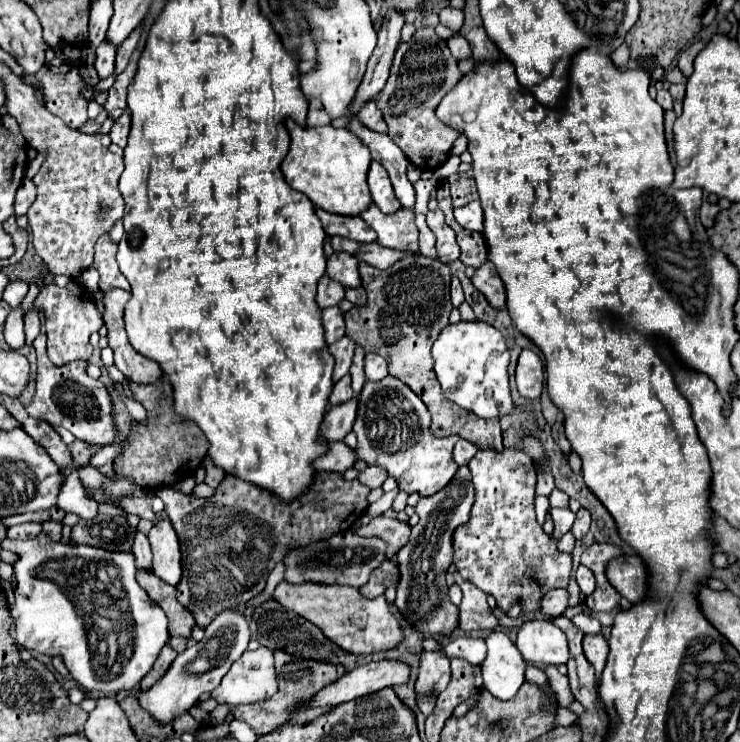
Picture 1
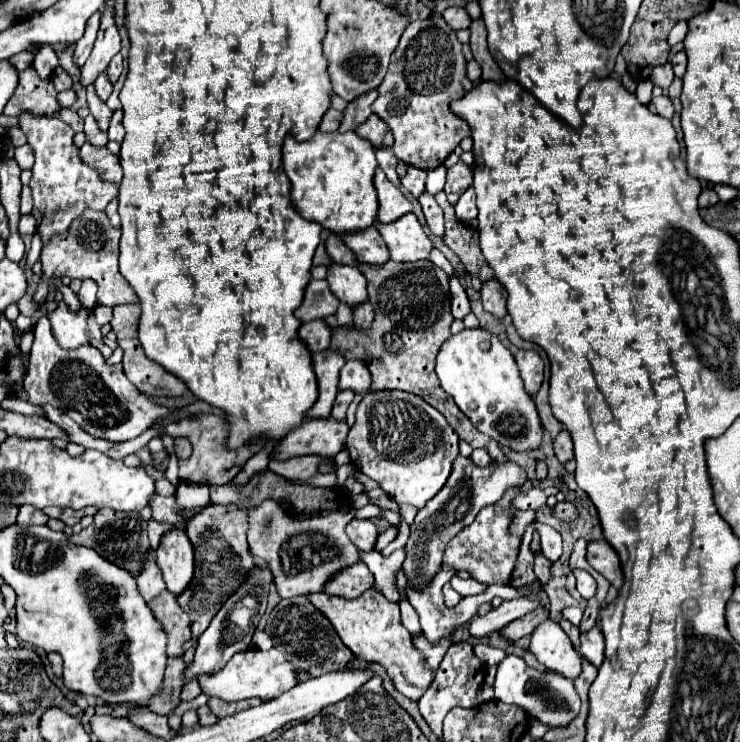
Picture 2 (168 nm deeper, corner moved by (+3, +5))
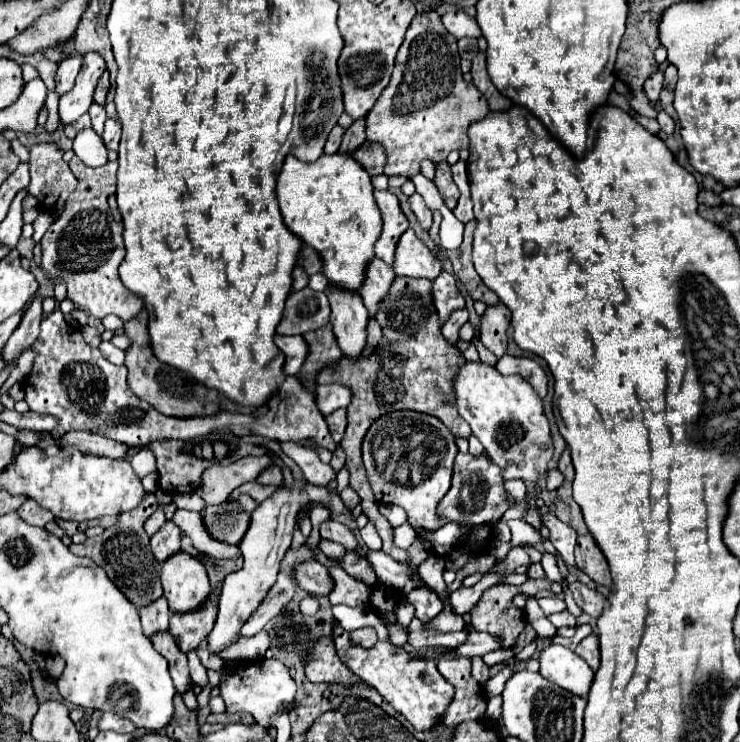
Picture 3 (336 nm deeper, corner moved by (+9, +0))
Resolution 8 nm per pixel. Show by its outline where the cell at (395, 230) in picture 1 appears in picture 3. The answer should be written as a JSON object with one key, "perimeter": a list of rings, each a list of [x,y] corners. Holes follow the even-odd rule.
{"perimeter":[[[408,229],[396,249],[396,263],[394,263],[396,275],[406,277],[422,277],[434,281],[442,273],[442,263],[438,257],[414,235],[412,229]]]}

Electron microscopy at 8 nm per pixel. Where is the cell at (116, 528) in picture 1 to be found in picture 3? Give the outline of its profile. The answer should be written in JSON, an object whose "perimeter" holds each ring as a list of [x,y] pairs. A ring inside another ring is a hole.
{"perimeter":[[[146,493],[146,499],[142,499],[142,503],[138,507],[120,513],[120,519],[118,519],[118,523],[114,527],[106,529],[102,535],[94,537],[94,539],[86,539],[82,545],[70,545],[70,551],[74,555],[88,557],[94,563],[98,563],[98,567],[102,567],[106,571],[106,575],[110,577],[110,581],[138,609],[142,609],[146,603],[152,603],[154,599],[158,599],[158,597],[164,595],[162,593],[162,585],[160,585],[162,563],[154,557],[154,553],[150,549],[150,537],[144,531],[144,521],[156,509],[158,509],[156,495],[154,493]]]}

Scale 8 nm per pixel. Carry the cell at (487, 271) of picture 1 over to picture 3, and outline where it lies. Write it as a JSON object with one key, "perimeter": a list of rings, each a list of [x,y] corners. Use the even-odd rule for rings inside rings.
{"perimeter":[[[498,303],[488,307],[480,321],[480,341],[500,359],[506,353],[508,345],[508,327],[510,327],[510,311]]]}

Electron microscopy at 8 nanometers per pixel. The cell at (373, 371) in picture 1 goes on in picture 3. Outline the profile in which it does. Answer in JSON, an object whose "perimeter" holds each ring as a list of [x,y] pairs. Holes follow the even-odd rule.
{"perimeter":[[[334,383],[334,385],[318,385],[316,387],[316,407],[324,417],[340,407],[346,407],[350,403],[350,399],[352,399],[352,393],[344,385]]]}

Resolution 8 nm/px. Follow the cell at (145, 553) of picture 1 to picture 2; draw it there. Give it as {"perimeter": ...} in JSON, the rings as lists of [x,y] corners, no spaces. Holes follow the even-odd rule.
{"perimeter":[[[148,550],[148,562],[144,562],[144,570],[140,570],[136,582],[138,582],[140,594],[146,598],[146,602],[150,602],[154,596],[158,596],[162,590],[166,590],[152,550]]]}

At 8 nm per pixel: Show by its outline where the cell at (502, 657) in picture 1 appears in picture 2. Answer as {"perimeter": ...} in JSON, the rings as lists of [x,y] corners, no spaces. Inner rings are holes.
{"perimeter":[[[508,654],[496,666],[494,694],[496,694],[496,700],[522,706],[530,718],[536,718],[548,726],[566,726],[580,712],[580,698],[574,690],[572,680],[568,680],[560,674],[554,674],[554,672],[544,674],[534,668],[528,668],[526,662],[516,654]]]}

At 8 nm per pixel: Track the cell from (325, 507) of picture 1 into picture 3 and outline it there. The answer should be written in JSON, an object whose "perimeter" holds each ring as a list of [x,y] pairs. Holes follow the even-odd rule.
{"perimeter":[[[212,591],[206,603],[202,605],[202,609],[170,617],[168,631],[174,637],[180,651],[188,653],[196,649],[206,639],[206,635],[212,631],[216,623],[216,601],[218,601],[218,593]]]}

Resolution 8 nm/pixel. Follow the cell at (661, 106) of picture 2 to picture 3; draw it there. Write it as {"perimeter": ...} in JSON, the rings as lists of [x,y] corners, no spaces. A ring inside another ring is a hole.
{"perimeter":[[[660,111],[660,113],[658,113],[658,123],[660,123],[662,133],[666,133],[666,135],[672,135],[672,133],[674,133],[676,123],[674,123],[674,119],[672,119],[666,111]]]}

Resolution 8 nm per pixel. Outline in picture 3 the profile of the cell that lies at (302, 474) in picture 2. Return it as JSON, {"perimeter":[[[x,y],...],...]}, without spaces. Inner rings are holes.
{"perimeter":[[[270,465],[270,467],[266,467],[266,469],[258,475],[256,481],[258,481],[260,485],[274,485],[274,487],[280,487],[280,485],[282,485],[282,471],[280,471],[278,467]]]}

